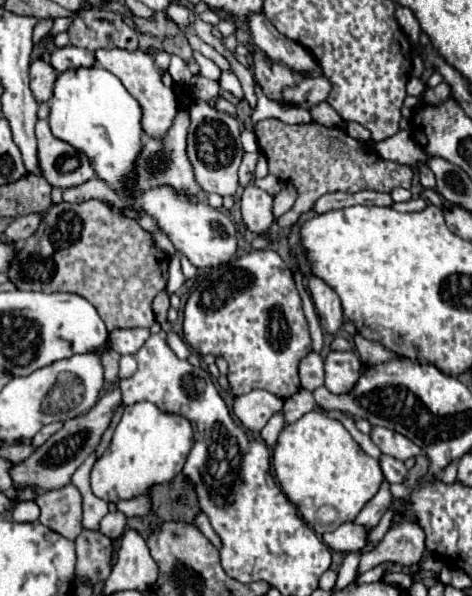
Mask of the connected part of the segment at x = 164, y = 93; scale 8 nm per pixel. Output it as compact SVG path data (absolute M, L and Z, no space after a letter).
M110 48L110 50L96 50L96 62L98 66L102 66L104 70L112 72L114 76L120 78L120 82L124 84L124 88L140 102L142 106L142 128L148 136L152 138L162 138L166 136L170 124L174 122L174 116L178 114L178 98L176 92L172 88L166 88L162 84L162 76L154 64L154 58L142 50L136 52L128 52L128 50L120 50L120 48Z

